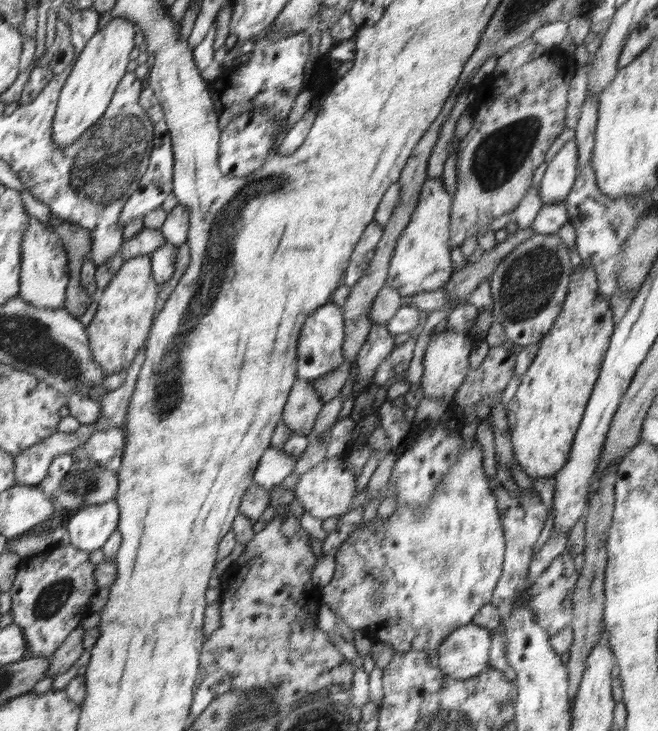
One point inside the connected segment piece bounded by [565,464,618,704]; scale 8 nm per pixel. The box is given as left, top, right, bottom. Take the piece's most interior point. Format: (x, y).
(588, 597)

